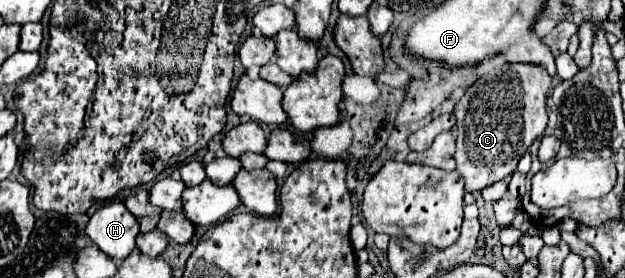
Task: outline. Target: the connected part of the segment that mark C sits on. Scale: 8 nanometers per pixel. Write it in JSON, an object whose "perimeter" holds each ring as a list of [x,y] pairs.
{"perimeter":[[[504,63],[478,79],[456,103],[458,145],[454,161],[456,171],[466,183],[466,191],[482,191],[486,185],[504,179],[516,169],[524,151],[546,129],[546,97],[551,82],[552,77],[540,65]]]}

